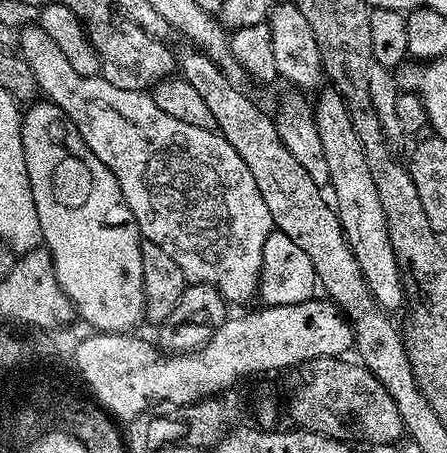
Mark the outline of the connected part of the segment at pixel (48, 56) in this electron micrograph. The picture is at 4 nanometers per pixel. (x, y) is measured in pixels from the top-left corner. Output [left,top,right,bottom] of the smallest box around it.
[17,25,275,305]

